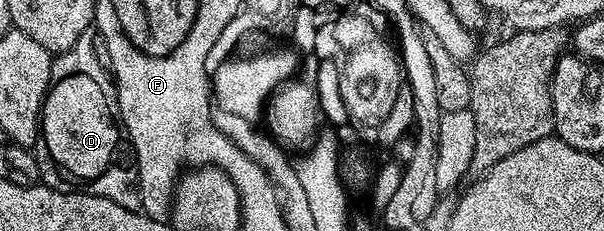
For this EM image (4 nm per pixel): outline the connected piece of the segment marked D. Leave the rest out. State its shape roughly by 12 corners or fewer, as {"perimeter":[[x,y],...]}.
{"perimeter":[[91,33],[52,59],[40,182],[140,210]]}

